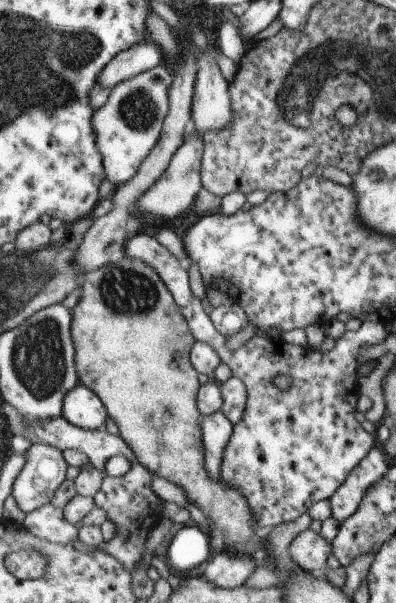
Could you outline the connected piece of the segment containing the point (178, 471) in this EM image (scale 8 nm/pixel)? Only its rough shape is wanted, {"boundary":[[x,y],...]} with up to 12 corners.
{"boundary":[[159,273],[85,274],[71,332],[141,464],[224,550],[265,558],[247,499],[207,472],[197,340]]}

